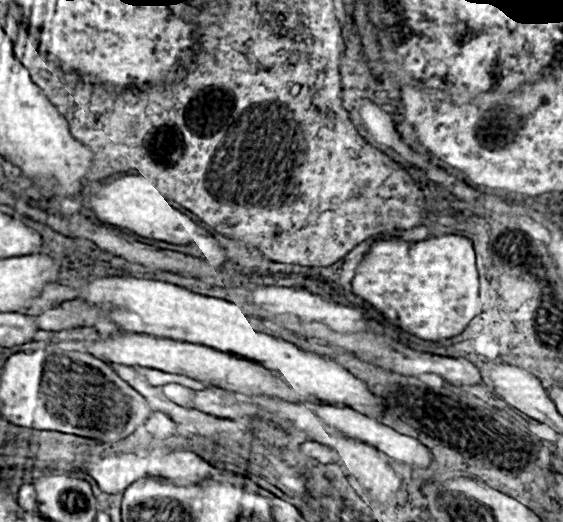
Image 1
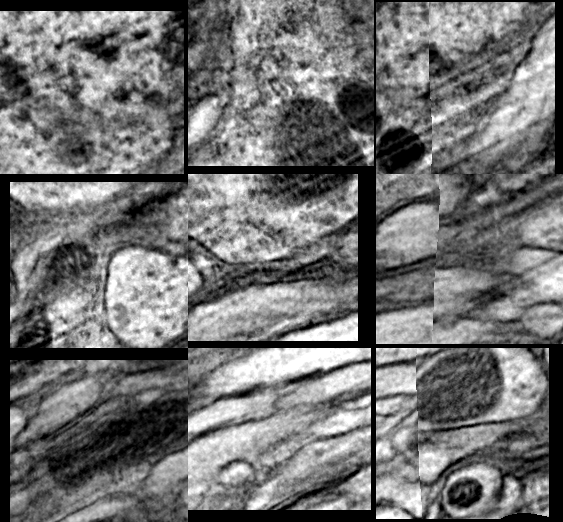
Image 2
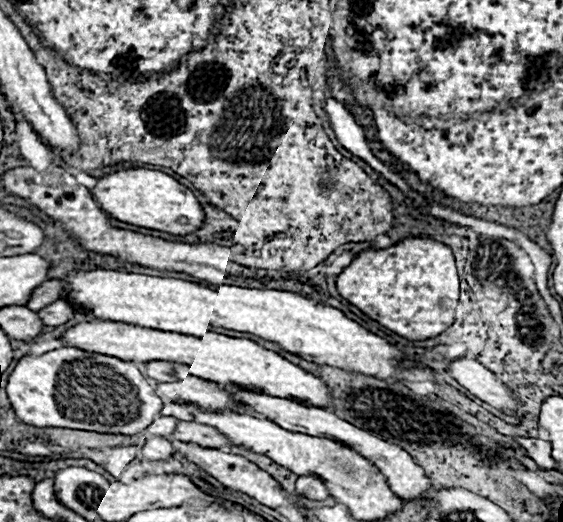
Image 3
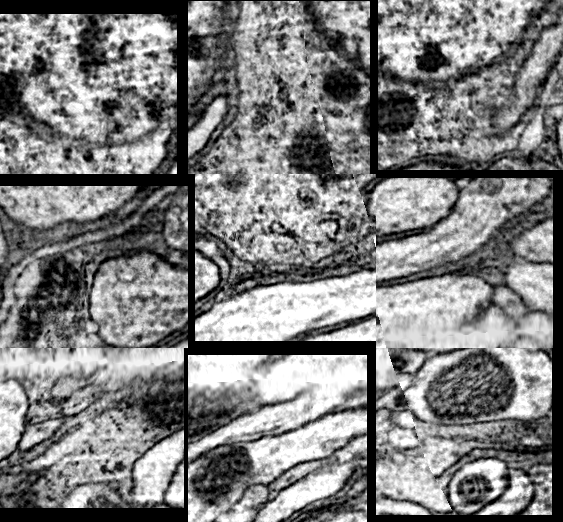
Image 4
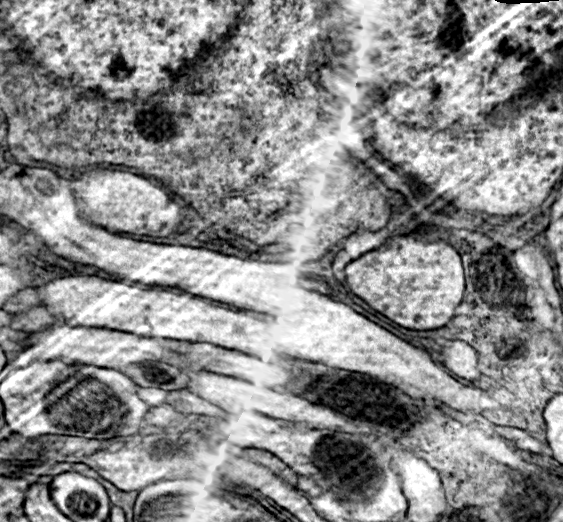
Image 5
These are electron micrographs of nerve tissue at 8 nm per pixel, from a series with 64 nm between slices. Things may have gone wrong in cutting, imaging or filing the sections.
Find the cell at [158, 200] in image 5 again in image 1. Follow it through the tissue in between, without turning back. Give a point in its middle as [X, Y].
[146, 207]

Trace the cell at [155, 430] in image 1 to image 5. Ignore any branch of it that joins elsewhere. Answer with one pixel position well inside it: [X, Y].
[159, 415]

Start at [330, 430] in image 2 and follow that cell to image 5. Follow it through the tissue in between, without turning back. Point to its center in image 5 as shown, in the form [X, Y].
[184, 403]

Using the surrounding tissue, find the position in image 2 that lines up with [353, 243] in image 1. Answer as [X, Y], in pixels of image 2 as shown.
[202, 240]

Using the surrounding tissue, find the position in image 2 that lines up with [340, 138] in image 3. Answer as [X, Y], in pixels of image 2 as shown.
[212, 130]

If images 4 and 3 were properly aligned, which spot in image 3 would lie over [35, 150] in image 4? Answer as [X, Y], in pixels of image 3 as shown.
[503, 137]

